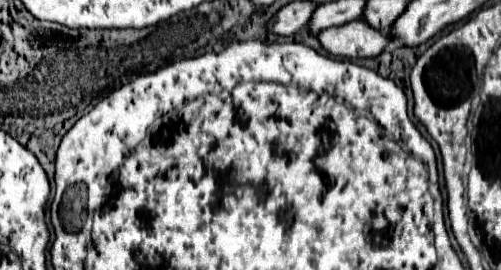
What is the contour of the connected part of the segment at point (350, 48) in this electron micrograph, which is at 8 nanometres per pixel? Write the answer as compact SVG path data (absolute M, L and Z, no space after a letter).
M356 19L340 27L330 27L318 35L320 45L334 57L376 57L390 43L390 35L372 29L368 23Z

